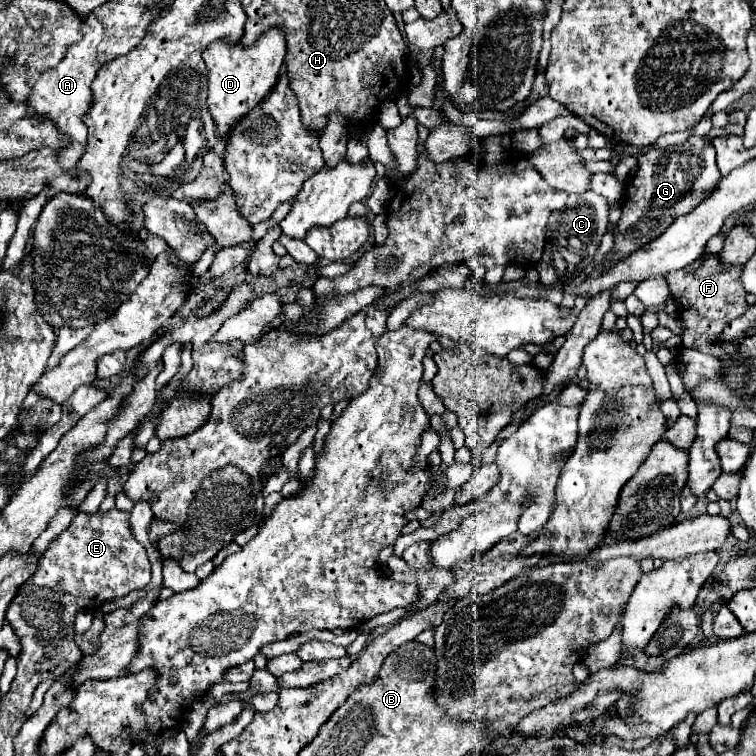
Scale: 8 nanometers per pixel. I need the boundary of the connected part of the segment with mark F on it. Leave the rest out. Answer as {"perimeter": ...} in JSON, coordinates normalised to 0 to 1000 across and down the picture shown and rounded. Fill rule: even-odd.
{"perimeter":[[[929,337],[929,348],[918,358],[899,356],[894,361],[884,361],[881,372],[886,380],[886,388],[897,403],[897,417],[905,425],[905,440],[902,440],[902,456],[926,462],[937,470],[958,470],[960,464],[971,464],[976,456],[963,454],[952,448],[955,435],[974,419],[974,411],[989,411],[987,401],[987,385],[981,382],[981,353],[984,351],[966,351],[963,356],[955,353],[952,337]]]}

